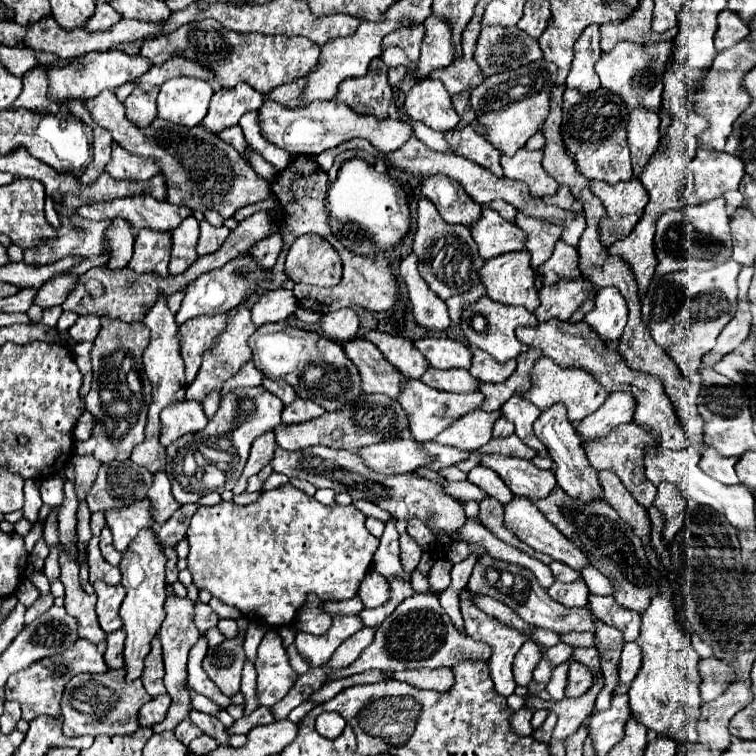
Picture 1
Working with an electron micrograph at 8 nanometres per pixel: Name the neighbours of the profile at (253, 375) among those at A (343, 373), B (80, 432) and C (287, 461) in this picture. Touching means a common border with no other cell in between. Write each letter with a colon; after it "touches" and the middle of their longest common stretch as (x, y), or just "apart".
A: touches (257, 368)
B: apart
C: apart

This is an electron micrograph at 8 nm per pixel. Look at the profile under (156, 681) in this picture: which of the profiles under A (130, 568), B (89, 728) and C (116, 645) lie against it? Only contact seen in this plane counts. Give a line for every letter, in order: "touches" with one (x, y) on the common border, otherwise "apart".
A: touches (146, 656)
B: touches (144, 688)
C: apart

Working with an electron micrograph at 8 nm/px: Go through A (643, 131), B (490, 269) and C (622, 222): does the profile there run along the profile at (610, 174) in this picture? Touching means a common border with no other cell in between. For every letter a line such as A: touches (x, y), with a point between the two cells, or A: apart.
A: touches (628, 145)
B: apart
C: touches (608, 183)

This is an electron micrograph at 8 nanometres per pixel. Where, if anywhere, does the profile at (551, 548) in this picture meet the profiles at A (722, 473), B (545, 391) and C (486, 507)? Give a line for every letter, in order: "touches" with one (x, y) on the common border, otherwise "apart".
A: apart
B: apart
C: touches (508, 529)

